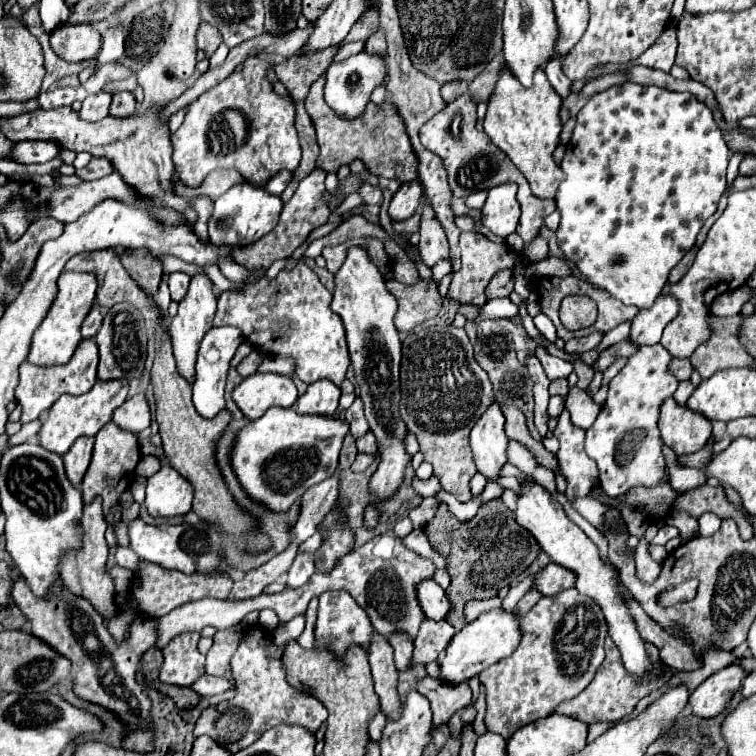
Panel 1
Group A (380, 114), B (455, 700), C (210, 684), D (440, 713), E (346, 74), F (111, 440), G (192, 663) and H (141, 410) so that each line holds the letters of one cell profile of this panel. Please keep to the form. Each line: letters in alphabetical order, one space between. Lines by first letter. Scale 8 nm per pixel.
A
B D
C
E
F
G
H

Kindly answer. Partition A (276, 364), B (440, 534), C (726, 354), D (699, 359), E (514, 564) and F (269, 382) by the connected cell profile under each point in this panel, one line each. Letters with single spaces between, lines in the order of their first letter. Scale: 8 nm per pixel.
A
B E
C D
F

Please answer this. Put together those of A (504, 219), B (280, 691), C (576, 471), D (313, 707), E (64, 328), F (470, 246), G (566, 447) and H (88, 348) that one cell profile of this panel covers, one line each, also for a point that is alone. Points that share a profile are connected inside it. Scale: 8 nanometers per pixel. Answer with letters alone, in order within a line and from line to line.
A
B D
C G
E
F
H

